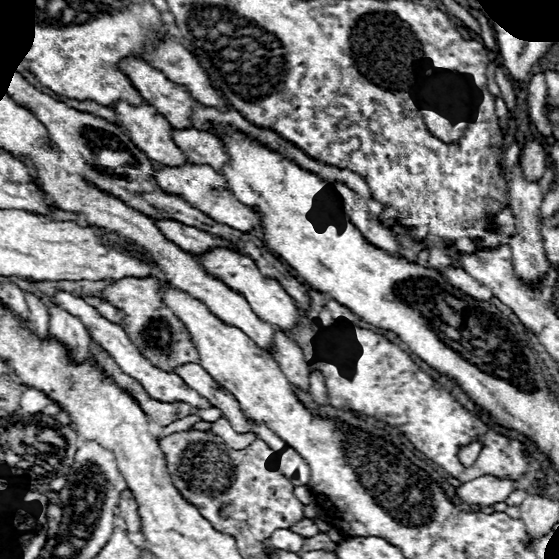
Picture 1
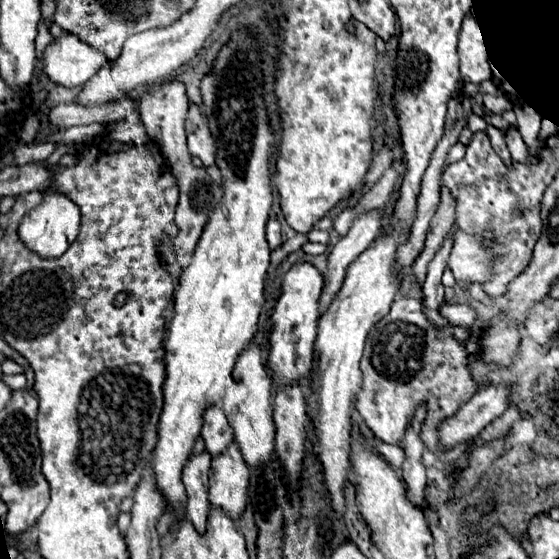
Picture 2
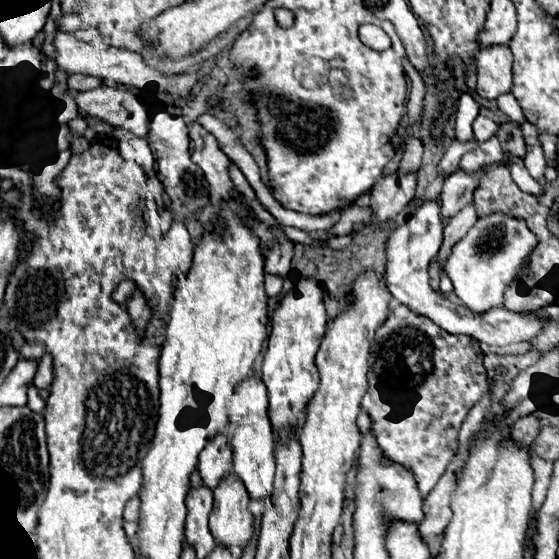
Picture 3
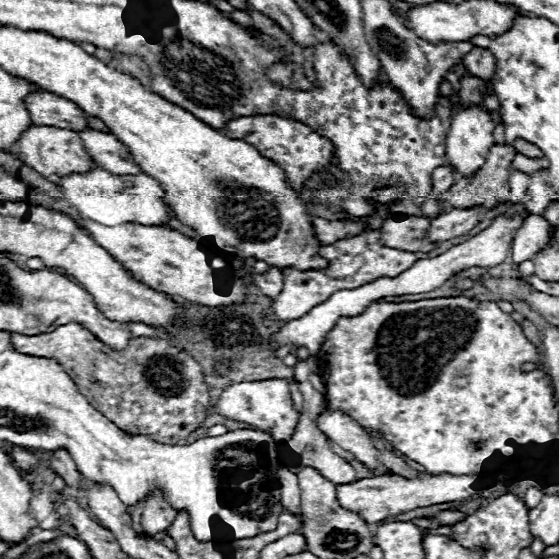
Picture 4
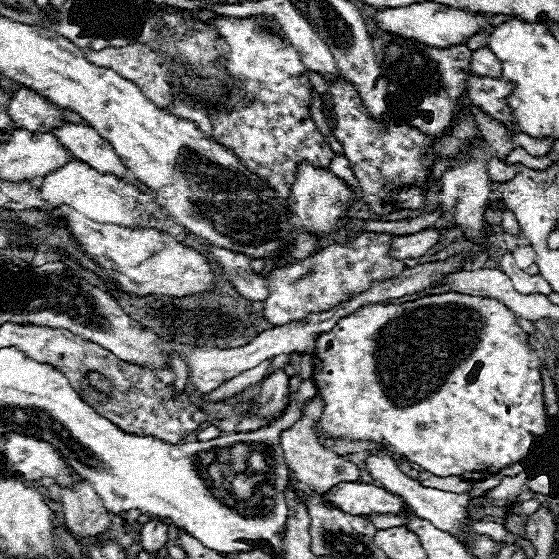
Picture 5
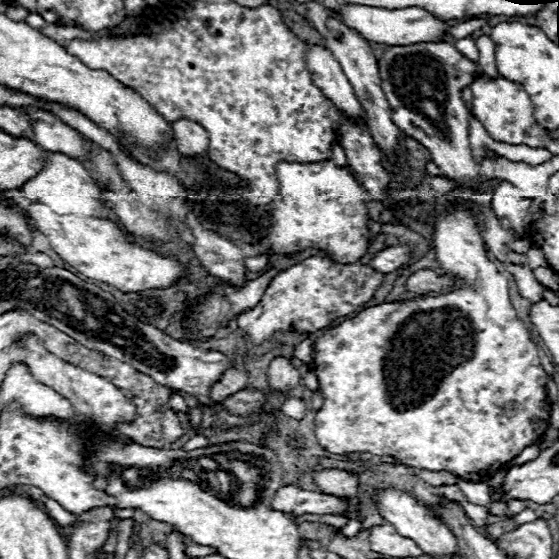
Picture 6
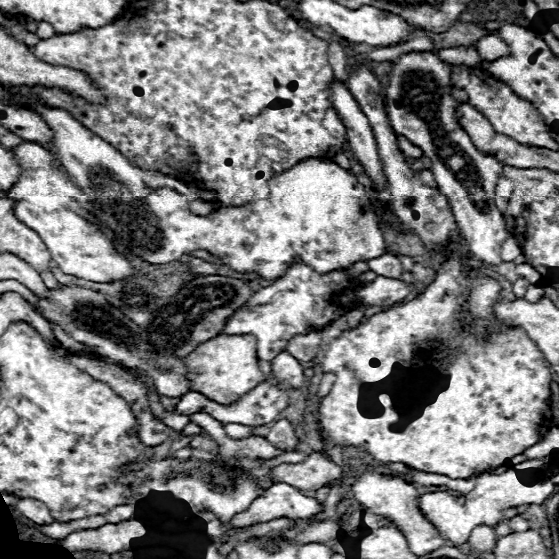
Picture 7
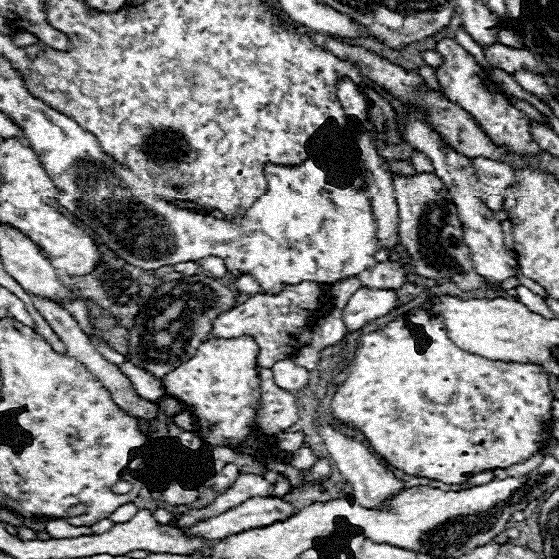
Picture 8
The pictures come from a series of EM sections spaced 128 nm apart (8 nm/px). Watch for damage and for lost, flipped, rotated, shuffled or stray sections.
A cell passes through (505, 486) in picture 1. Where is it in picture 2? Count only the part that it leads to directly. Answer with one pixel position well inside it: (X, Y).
(367, 3)

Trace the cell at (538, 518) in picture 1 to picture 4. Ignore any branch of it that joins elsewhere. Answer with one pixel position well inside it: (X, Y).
(548, 521)

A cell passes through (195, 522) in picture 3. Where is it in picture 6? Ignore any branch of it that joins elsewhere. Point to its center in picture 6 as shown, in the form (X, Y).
(16, 124)

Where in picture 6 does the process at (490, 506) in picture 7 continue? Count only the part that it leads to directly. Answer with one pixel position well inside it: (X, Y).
(539, 481)

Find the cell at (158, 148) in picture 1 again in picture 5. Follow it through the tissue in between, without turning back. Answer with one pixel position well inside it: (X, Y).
(25, 155)

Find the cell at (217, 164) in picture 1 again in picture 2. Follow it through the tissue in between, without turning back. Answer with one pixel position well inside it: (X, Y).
(217, 430)

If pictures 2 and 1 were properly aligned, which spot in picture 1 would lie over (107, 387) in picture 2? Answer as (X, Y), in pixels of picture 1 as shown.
(270, 71)

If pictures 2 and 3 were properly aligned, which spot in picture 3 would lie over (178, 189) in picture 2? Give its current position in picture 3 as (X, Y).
(165, 180)

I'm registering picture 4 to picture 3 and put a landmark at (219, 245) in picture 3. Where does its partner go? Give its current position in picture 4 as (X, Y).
(325, 242)

